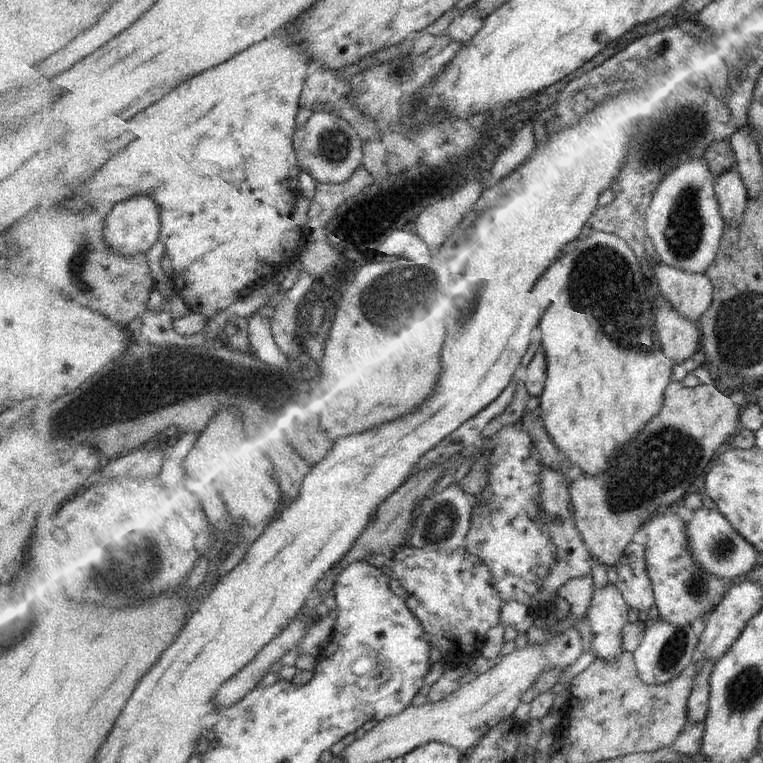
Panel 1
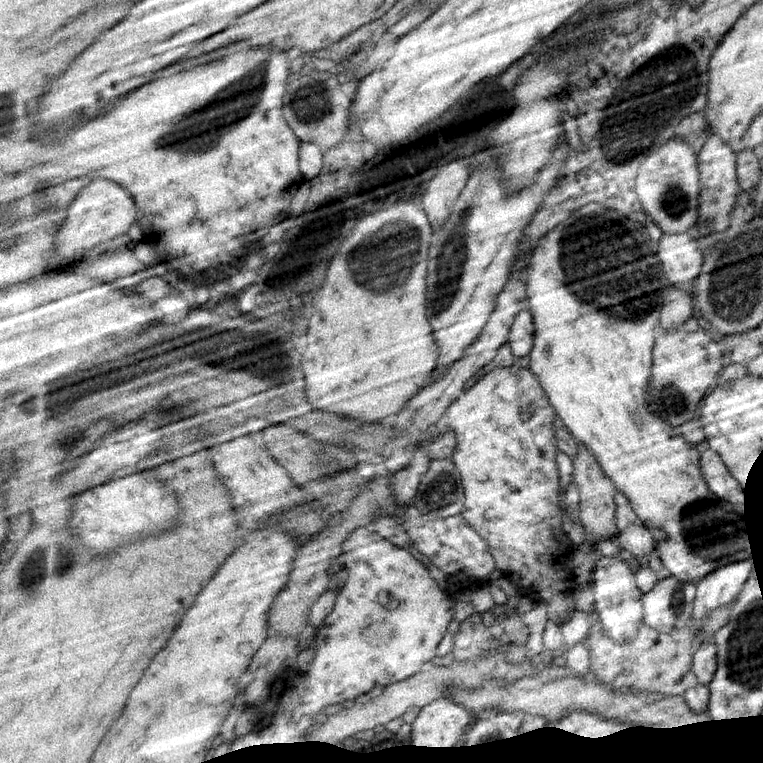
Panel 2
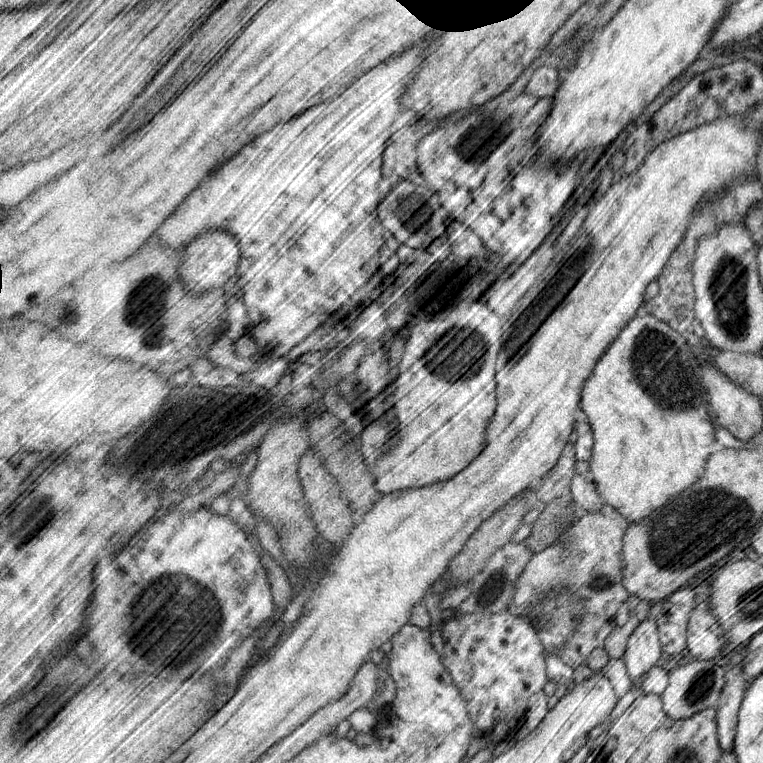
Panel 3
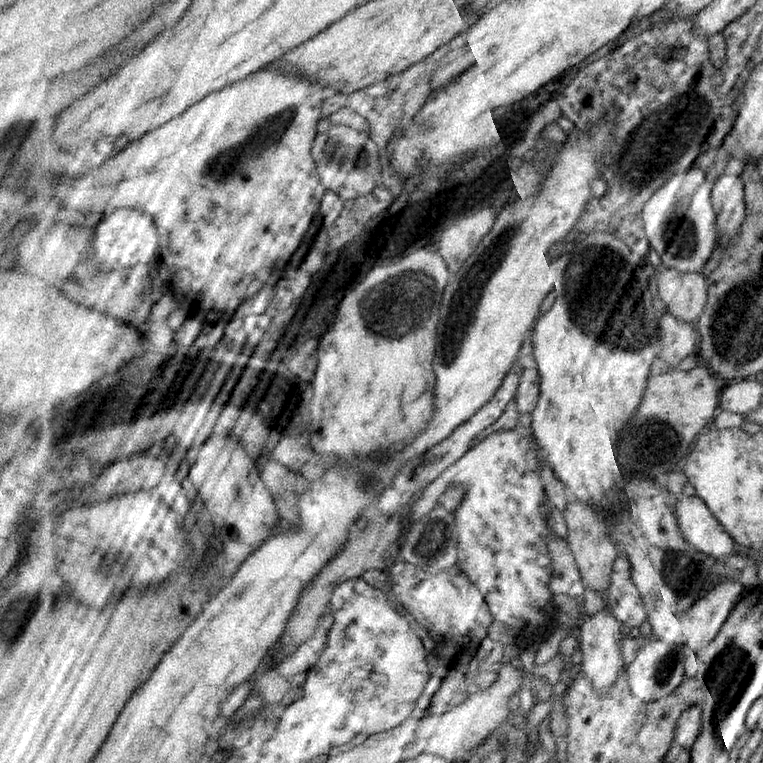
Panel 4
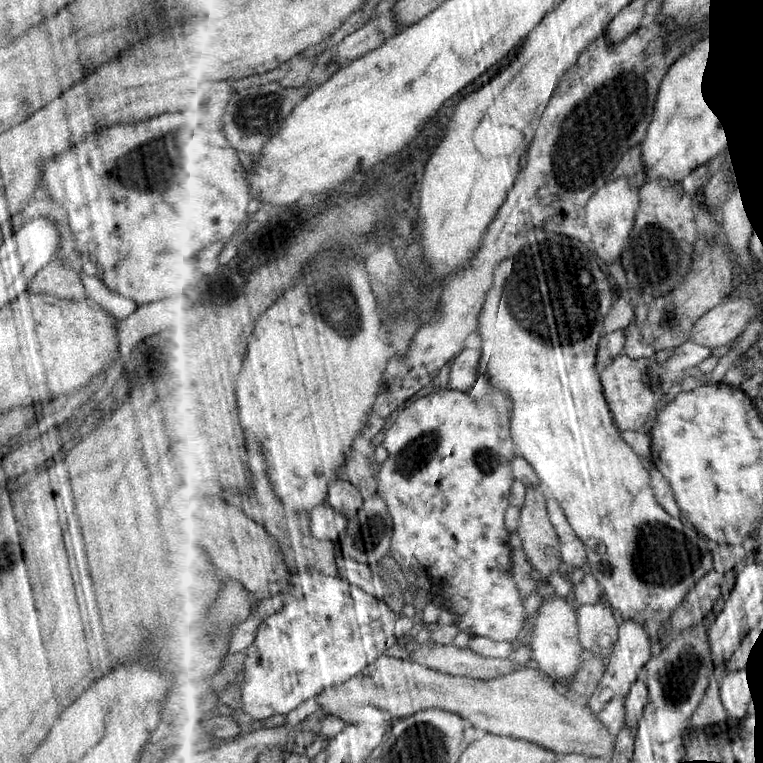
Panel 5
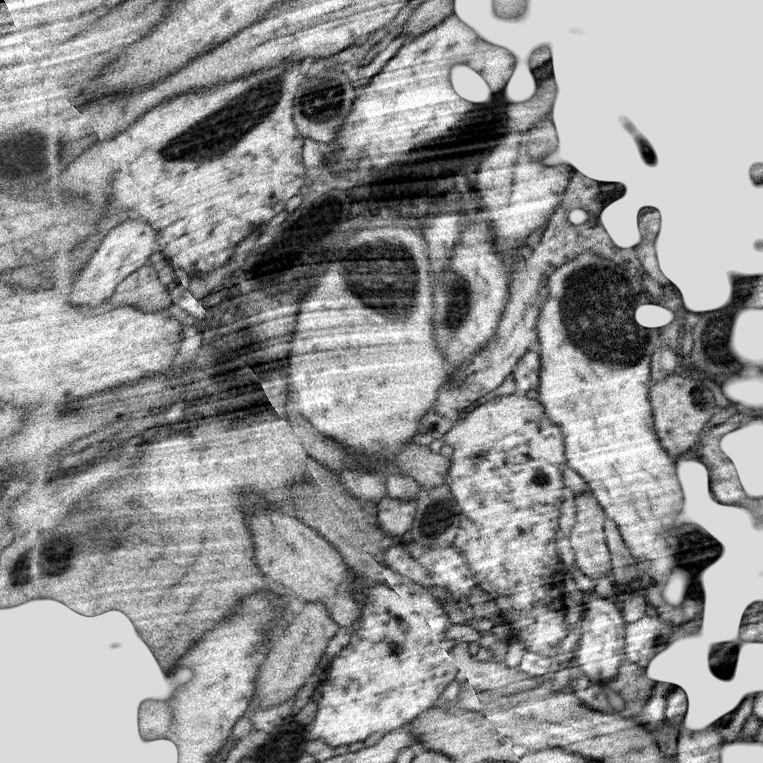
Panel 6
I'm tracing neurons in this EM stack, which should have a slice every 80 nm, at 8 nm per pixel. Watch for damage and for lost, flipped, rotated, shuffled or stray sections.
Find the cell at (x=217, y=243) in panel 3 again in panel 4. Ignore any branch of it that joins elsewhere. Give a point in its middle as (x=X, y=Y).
(x=130, y=238)

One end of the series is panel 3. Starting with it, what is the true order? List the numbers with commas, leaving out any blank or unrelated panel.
3, 1, 4, 2, 6, 5

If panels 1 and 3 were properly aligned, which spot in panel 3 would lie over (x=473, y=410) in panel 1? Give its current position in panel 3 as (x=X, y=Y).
(x=529, y=477)

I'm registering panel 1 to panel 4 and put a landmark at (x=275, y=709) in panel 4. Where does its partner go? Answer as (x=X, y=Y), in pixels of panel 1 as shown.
(x=286, y=695)

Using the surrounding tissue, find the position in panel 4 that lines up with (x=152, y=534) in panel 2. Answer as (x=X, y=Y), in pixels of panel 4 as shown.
(x=147, y=567)

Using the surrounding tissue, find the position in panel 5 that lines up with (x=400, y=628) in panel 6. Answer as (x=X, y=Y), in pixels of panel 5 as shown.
(x=318, y=602)

